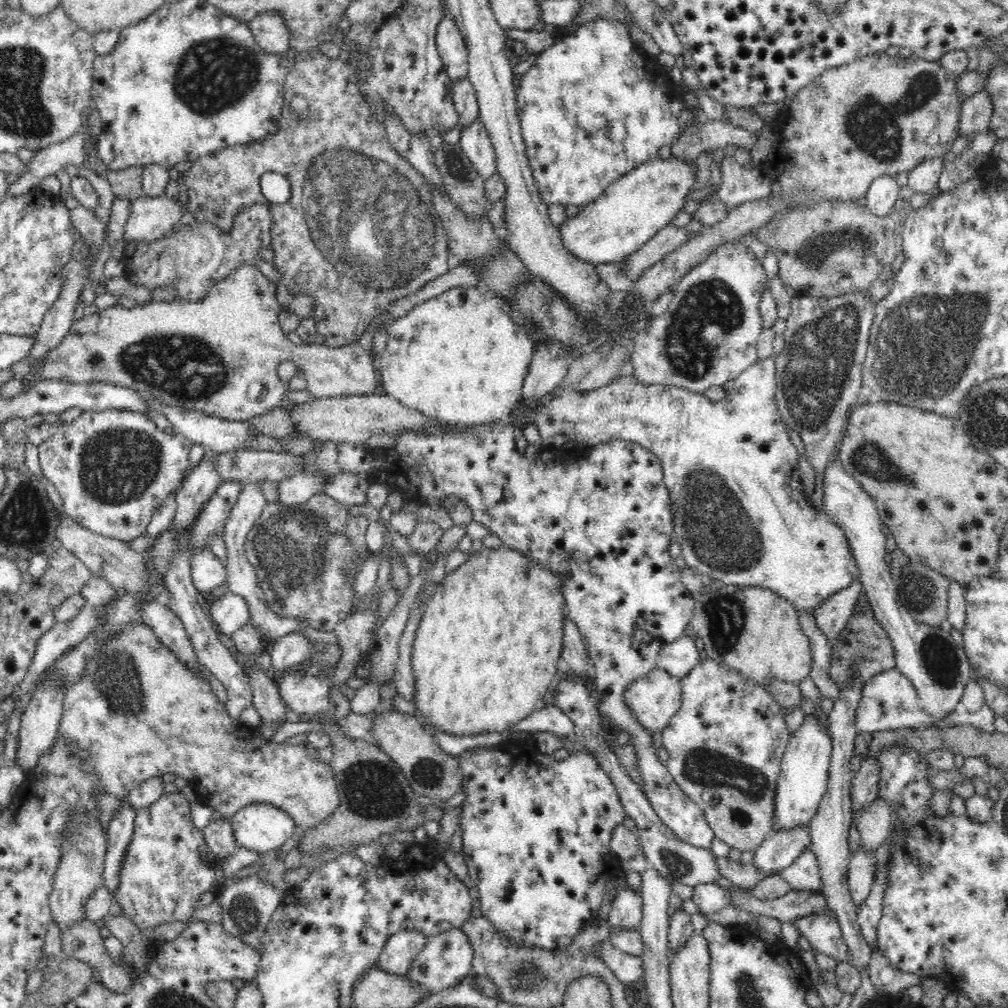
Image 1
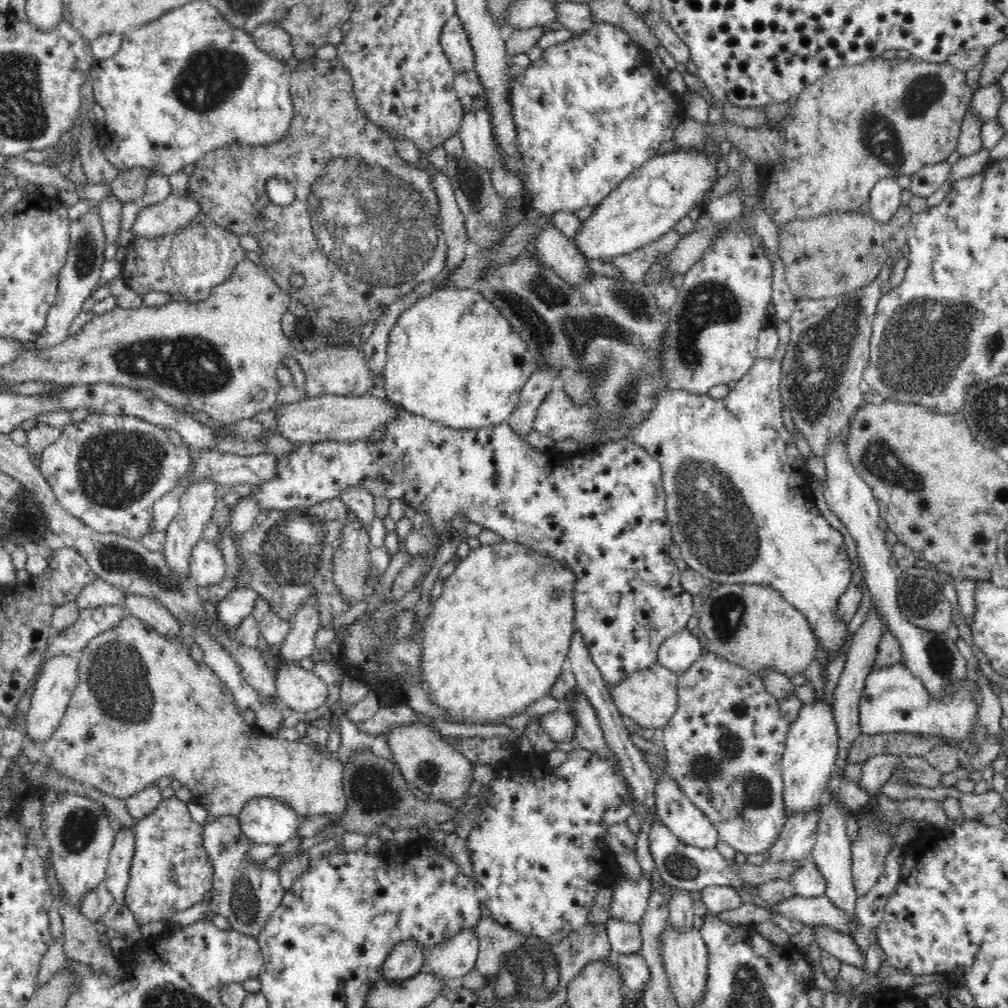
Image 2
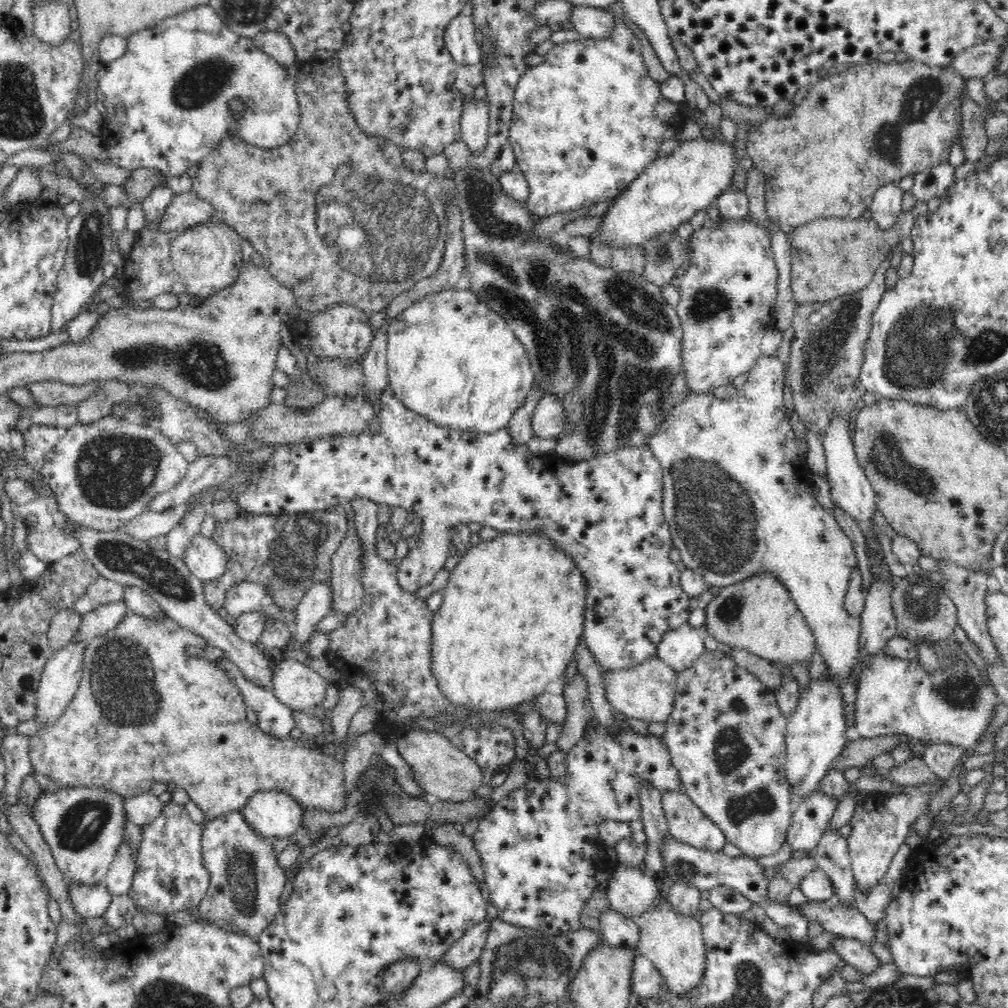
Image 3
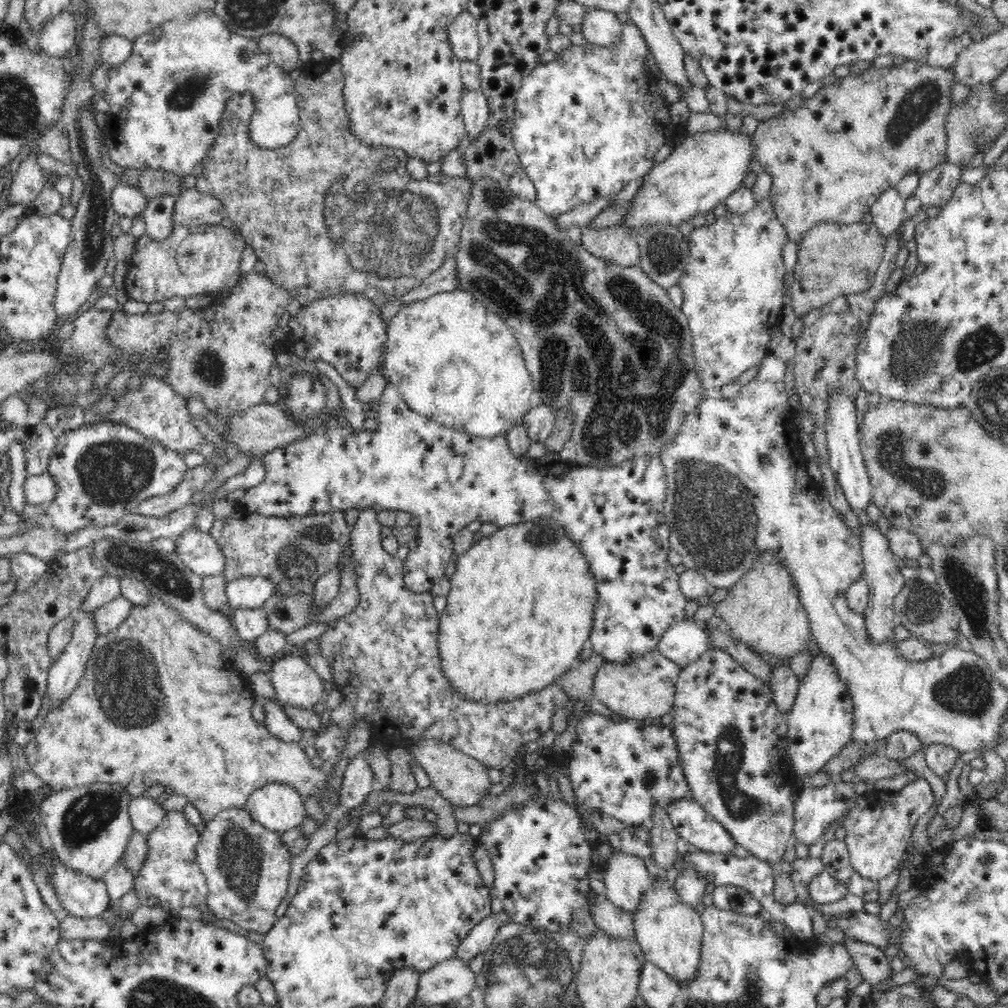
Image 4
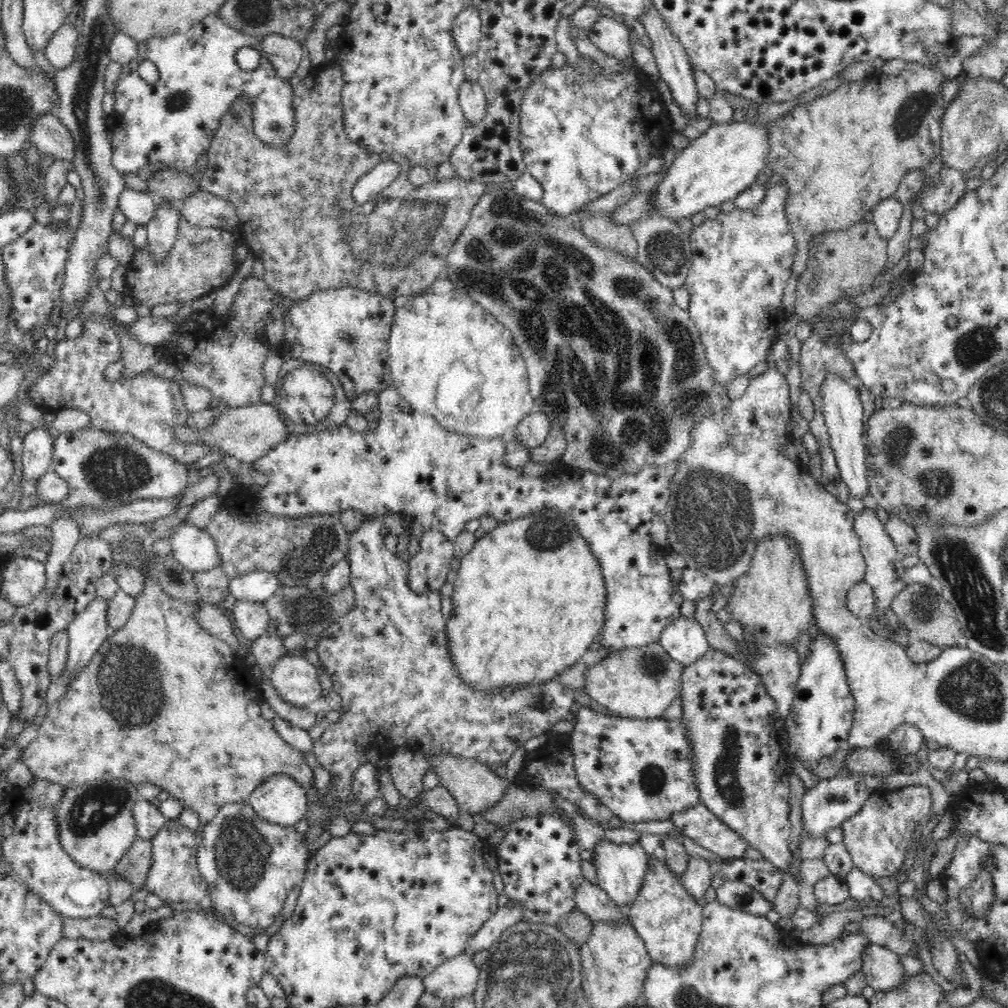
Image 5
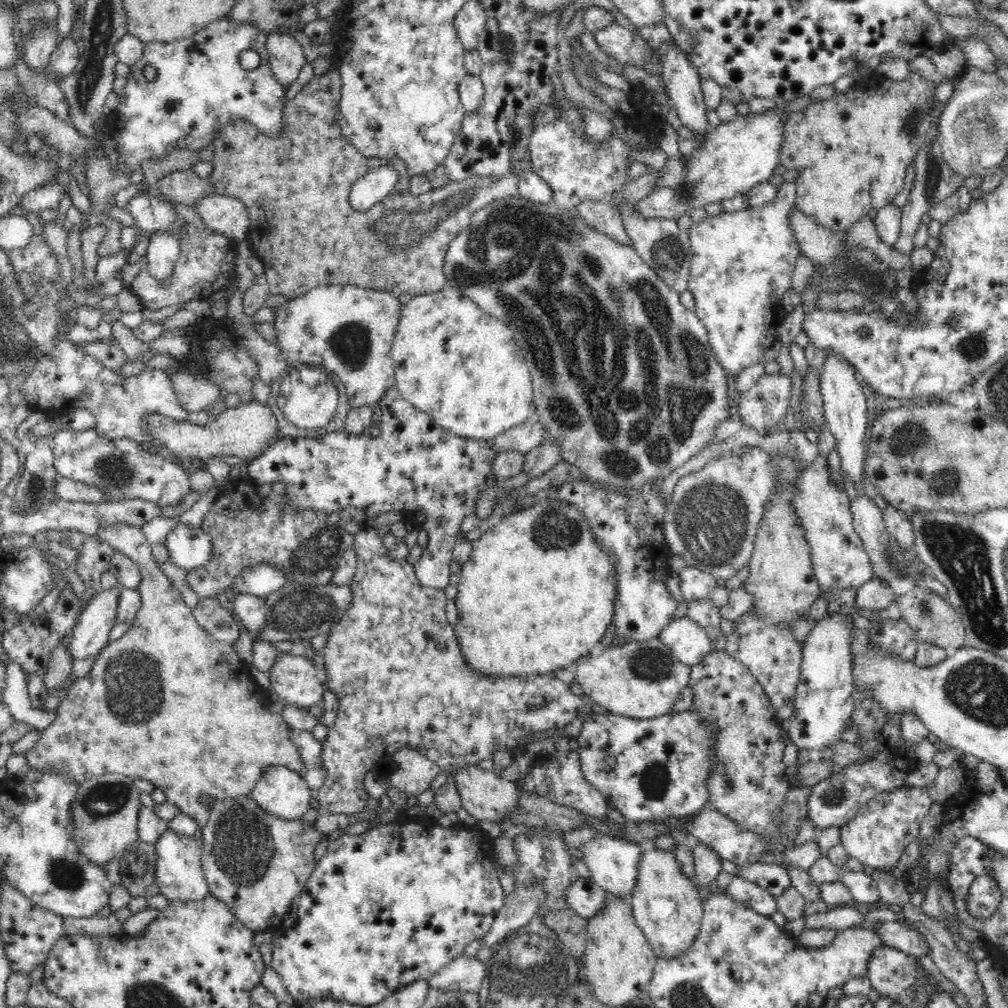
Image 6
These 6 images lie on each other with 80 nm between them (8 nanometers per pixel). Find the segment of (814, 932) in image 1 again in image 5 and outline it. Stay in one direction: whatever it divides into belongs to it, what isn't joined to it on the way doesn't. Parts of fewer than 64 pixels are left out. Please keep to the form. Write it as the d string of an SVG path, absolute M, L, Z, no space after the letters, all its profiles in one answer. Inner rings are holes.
M868 943L862 954L862 968L867 984L875 991L892 991L907 980L897 954L879 944Z

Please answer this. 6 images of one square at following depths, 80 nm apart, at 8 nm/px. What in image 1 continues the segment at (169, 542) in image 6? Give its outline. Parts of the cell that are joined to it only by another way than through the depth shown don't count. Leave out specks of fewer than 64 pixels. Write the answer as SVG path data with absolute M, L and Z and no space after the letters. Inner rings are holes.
M200 548L191 560L191 577L197 591L210 592L224 584L227 572L225 563L210 548Z

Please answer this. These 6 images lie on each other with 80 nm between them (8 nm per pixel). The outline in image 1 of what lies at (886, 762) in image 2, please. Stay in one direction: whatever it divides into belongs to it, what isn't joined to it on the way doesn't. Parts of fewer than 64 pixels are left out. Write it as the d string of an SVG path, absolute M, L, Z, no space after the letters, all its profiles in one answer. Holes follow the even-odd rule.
M875 758L862 760L860 769L853 775L849 790L853 814L868 809L877 800L880 771L879 762Z

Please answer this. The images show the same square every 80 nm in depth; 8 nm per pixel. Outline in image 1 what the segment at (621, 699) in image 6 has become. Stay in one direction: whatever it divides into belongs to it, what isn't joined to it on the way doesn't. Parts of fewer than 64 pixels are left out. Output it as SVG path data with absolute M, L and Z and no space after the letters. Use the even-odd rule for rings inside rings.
M656 668L637 679L625 692L628 706L640 725L652 734L664 731L681 708L681 680Z

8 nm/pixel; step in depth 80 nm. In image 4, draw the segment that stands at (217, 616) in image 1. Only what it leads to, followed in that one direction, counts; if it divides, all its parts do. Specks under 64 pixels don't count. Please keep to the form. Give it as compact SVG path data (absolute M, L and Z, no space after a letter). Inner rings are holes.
M246 576L232 580L225 588L228 606L238 608L260 608L275 594L274 583L261 576Z

